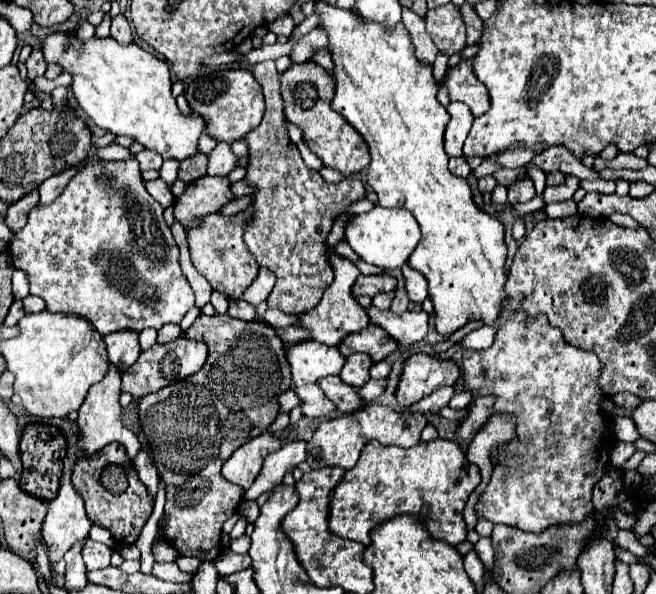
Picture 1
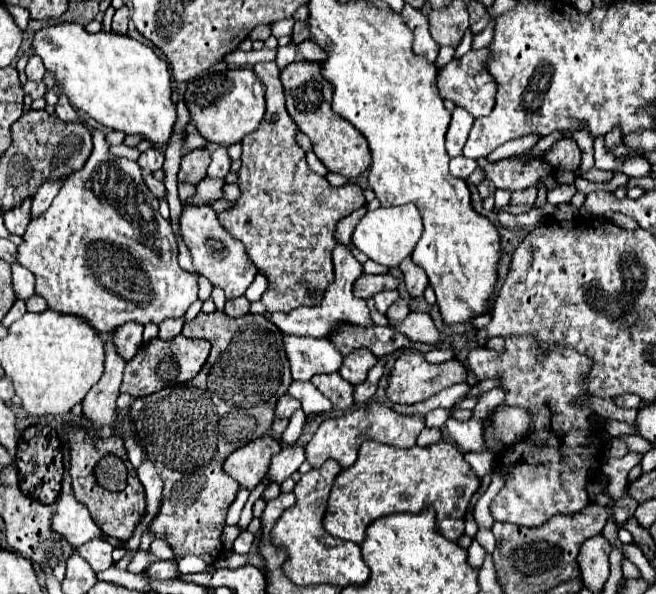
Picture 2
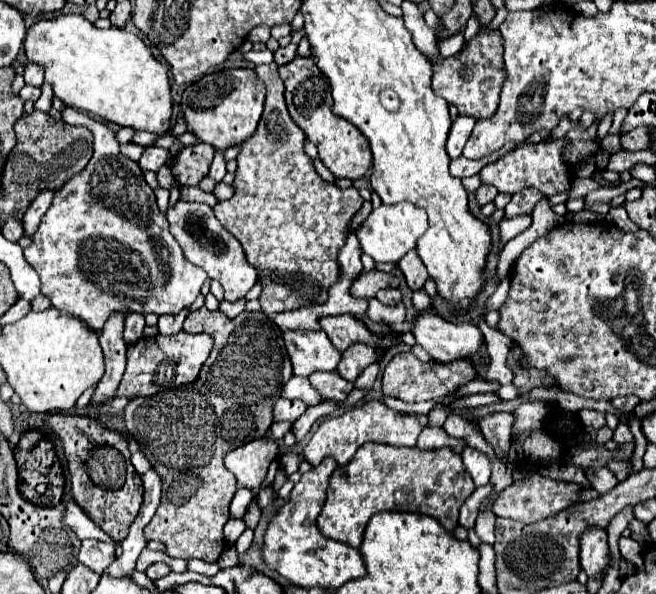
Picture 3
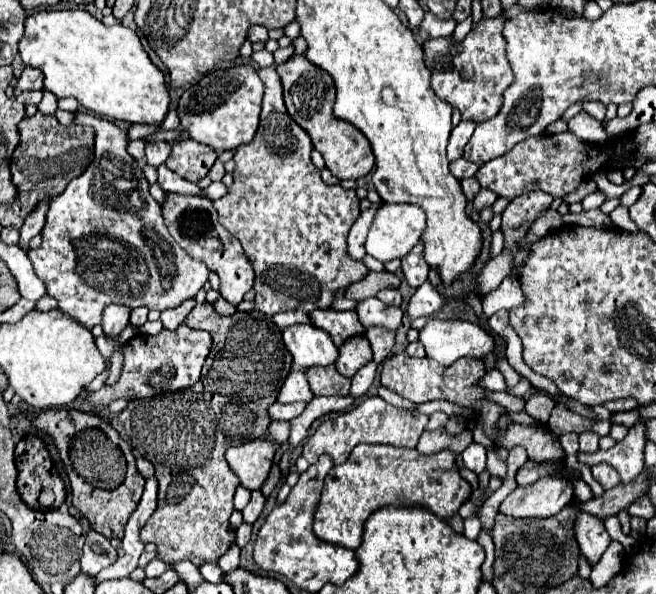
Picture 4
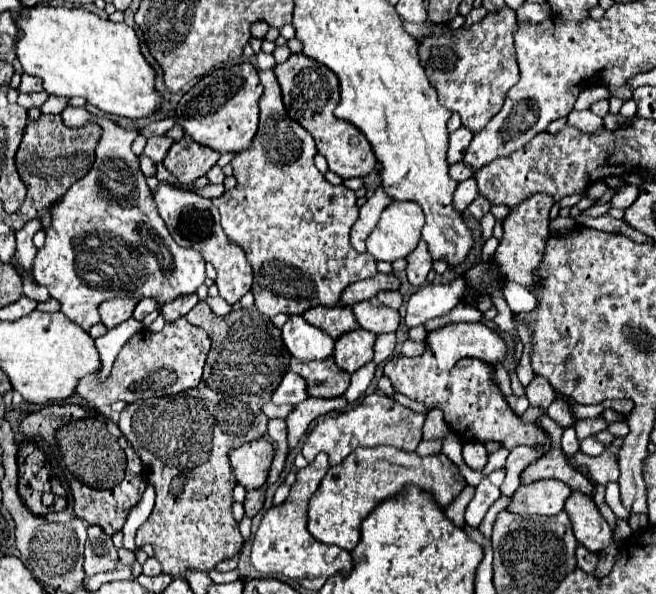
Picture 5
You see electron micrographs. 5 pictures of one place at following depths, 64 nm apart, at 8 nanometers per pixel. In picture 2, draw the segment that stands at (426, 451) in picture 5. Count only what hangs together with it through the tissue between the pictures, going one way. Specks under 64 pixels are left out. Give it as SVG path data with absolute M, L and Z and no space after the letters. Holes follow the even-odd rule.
M424 428L418 436L418 446L430 446L442 440L442 432L438 428Z

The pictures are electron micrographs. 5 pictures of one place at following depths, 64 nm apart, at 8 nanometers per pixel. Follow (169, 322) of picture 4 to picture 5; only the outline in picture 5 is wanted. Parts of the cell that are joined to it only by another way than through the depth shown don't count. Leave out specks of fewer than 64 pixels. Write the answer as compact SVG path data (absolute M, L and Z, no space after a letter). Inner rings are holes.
M196 294L180 296L180 298L174 298L172 302L164 304L164 306L160 308L160 312L164 314L166 322L170 322L170 320L176 320L176 318L180 318L180 316L186 316L196 304L198 304L198 296L196 296Z

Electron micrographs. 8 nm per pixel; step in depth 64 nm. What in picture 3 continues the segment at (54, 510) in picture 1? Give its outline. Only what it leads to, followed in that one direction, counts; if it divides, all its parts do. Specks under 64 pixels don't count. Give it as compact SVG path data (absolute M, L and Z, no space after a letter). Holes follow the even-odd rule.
M66 494L66 500L68 500L68 504L66 504L66 518L64 518L64 522L78 534L78 538L82 538L82 540L84 538L100 538L104 542L110 542L110 538L96 524L90 522L86 512L80 510L80 506L76 506L76 502L72 500L70 494Z

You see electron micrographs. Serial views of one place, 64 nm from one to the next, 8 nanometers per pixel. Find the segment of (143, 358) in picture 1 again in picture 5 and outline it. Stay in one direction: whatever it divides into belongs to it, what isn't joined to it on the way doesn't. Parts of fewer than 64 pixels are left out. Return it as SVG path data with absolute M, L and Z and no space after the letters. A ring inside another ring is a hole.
M184 316L166 322L160 332L140 330L136 332L116 356L110 376L100 382L100 370L84 376L76 384L76 394L82 396L90 406L104 408L116 400L136 402L144 398L158 398L158 396L174 396L188 388L196 388L202 380L202 370L206 362L206 354L210 350L210 338L204 330L192 326Z

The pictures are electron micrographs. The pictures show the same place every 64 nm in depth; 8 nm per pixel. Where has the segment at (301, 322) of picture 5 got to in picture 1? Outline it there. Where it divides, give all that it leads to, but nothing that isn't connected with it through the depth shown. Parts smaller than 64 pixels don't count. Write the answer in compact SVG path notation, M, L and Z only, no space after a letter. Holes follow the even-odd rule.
M304 340L288 346L286 356L292 368L294 386L304 386L330 374L340 374L346 362L336 346L326 346L316 340Z

